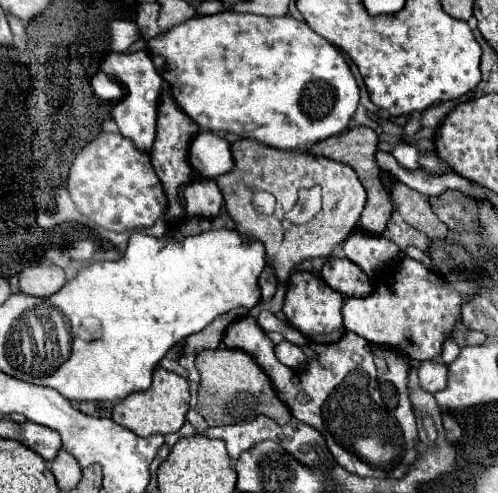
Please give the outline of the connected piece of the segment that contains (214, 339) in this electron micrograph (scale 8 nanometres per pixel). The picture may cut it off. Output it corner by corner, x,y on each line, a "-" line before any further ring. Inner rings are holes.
232,310
224,316
218,316
216,320
212,320
212,324
208,324
208,328
188,336
184,348
182,348
182,356
184,354
198,354
206,348
216,350
220,346
220,340
224,336
224,330
232,324
232,320
236,320
238,316
246,316
246,310

